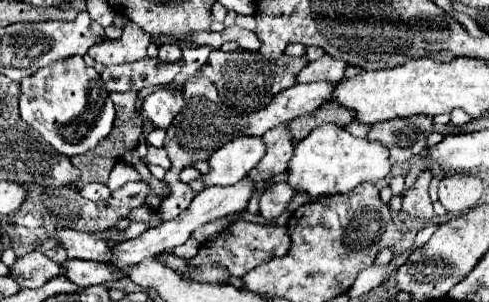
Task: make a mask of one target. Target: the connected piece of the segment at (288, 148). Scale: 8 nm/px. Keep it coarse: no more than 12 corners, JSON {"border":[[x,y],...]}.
{"border":[[288,125],[262,137],[266,155],[248,175],[254,185],[284,173],[294,153]]}

